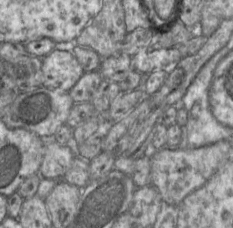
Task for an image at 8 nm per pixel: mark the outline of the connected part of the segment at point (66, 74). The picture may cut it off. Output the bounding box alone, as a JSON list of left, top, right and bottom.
[42,50,85,92]

